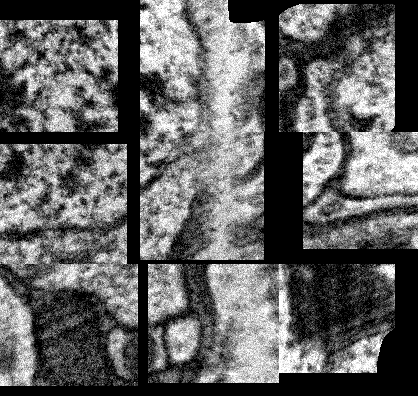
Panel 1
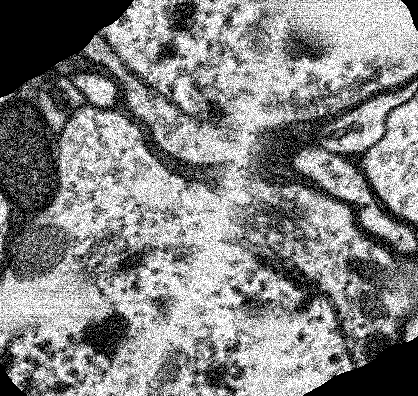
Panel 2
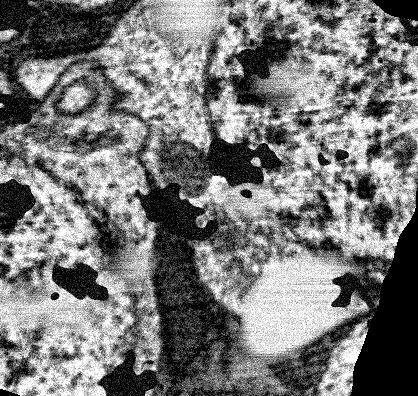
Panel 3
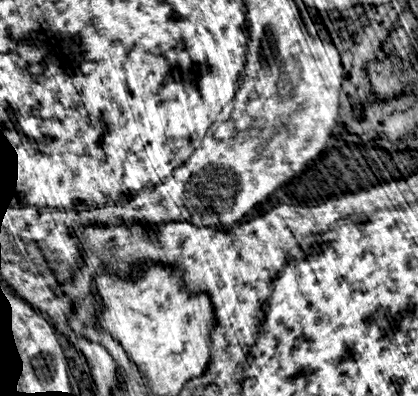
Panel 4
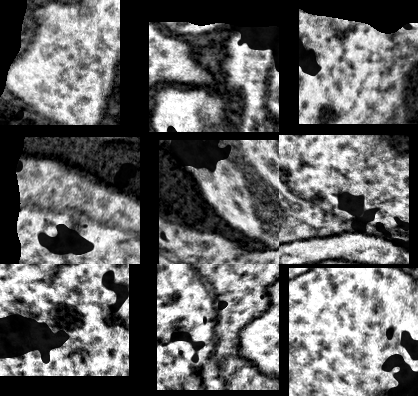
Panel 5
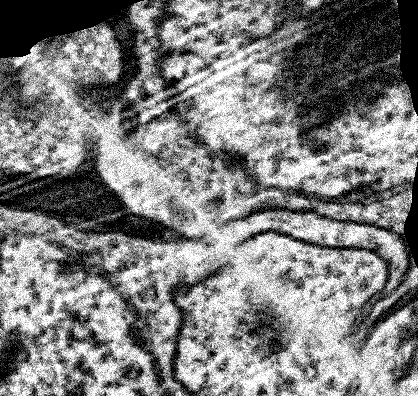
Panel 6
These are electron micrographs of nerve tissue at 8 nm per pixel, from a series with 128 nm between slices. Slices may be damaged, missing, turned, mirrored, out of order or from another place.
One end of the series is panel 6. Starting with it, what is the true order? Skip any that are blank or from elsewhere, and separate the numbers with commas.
6, 5, 4, 3, 2, 1

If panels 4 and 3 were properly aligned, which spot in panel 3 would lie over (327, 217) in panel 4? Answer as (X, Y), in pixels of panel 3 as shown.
(141, 280)

